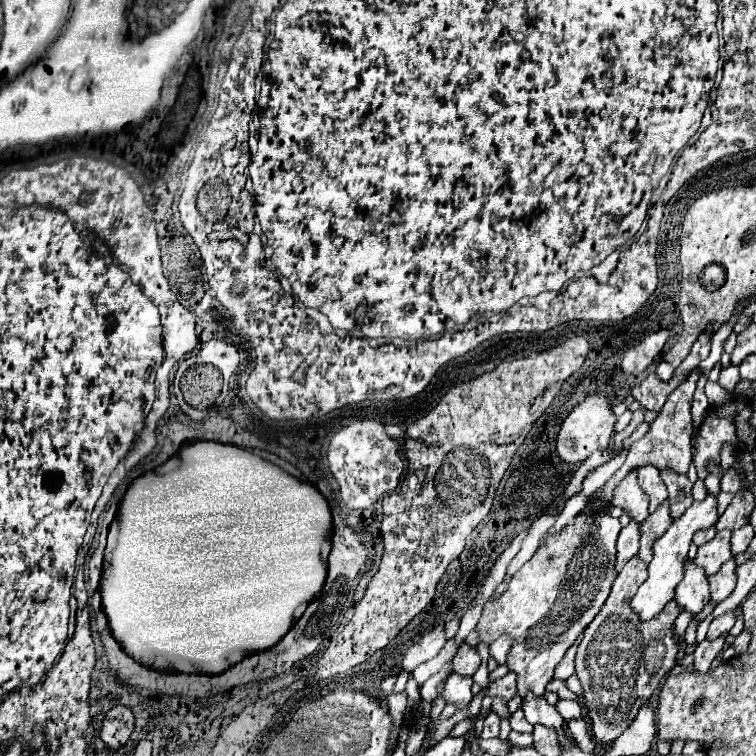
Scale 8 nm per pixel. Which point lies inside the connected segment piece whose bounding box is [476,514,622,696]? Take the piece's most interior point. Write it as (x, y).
(551, 599)

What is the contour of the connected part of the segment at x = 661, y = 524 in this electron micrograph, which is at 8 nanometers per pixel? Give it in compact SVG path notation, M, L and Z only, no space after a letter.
M664 502L656 512L652 512L646 522L640 526L640 552L638 552L638 558L648 564L650 558L652 558L652 544L670 528L672 524L672 518L670 518L670 508L668 508L668 502Z

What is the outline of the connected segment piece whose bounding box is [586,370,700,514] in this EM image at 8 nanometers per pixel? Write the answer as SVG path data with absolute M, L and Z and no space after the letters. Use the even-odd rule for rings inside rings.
M692 372L684 384L680 384L666 400L662 412L656 416L656 420L650 424L650 430L646 432L646 436L638 442L634 442L628 450L628 456L622 464L622 468L594 494L588 498L588 506L586 506L586 512L590 514L600 514L612 500L612 492L614 488L622 482L622 478L640 468L640 466L646 466L646 464L652 464L656 466L658 470L674 470L676 474L686 474L688 472L688 466L692 462L692 450L690 450L690 438L692 438L692 432L694 432L694 426L692 426L692 416L690 416L690 404L692 404L692 394L696 390L696 380L700 378L700 372Z

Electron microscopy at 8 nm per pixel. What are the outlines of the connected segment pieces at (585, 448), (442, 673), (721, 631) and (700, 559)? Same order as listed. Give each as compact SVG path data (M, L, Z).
M600 394L588 396L564 420L564 424L560 428L560 434L558 434L558 440L556 440L556 452L558 452L558 456L564 462L568 462L568 464L580 464L594 450L606 450L610 446L610 438L614 434L614 424L616 424L616 418L612 414L610 402L604 396L600 396Z
M444 665L440 671L427 680L421 687L420 695L422 700L432 703L438 695L438 686L441 681L448 675L451 665Z
M728 612L728 614L720 616L720 618L714 618L712 624L710 624L710 628L708 628L706 638L708 638L708 640L716 640L716 638L728 634L732 626L734 626L734 614L732 614L732 612Z
M722 530L722 532L716 534L714 540L706 542L706 544L702 544L698 548L698 554L696 554L696 558L692 562L696 566L704 568L706 576L716 574L720 570L720 566L726 560L732 558L732 554L730 554L730 536L732 536L730 530Z

